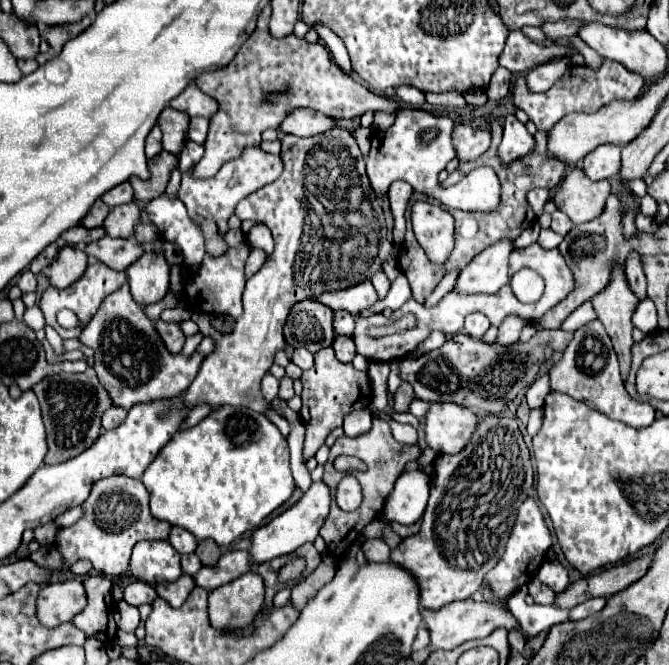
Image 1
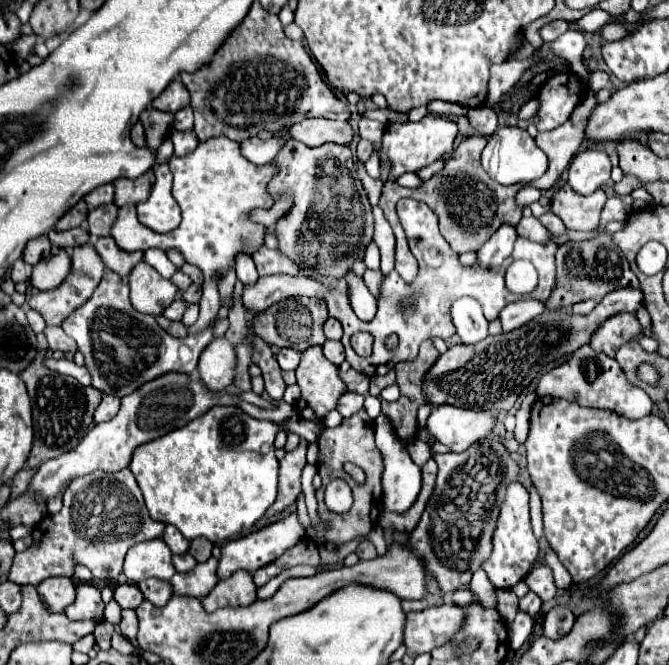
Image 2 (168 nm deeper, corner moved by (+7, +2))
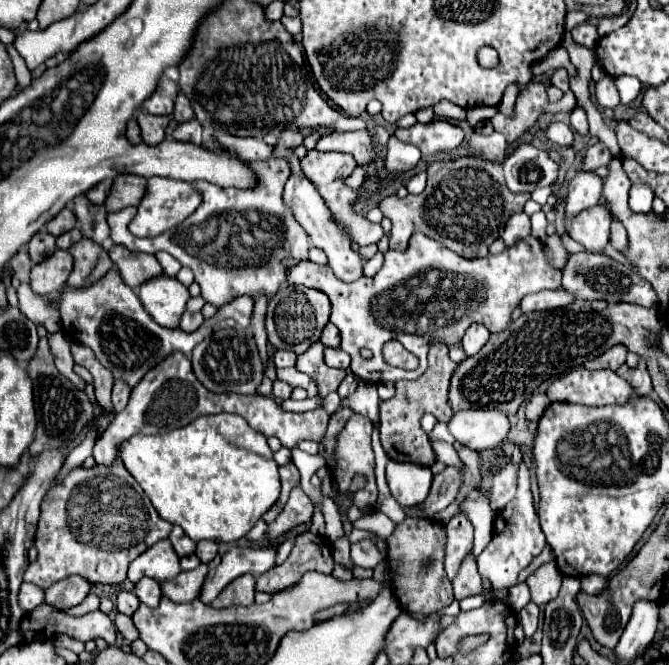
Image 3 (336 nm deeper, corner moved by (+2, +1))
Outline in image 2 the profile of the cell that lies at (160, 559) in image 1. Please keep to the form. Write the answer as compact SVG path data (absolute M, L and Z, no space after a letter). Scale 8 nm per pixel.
M161 538L135 544L125 556L123 574L133 582L141 582L143 578L151 576L159 580L169 580L175 574L171 550Z

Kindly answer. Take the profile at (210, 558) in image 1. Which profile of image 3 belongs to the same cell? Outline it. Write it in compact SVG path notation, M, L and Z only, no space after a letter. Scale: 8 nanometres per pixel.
M200 541L196 547L196 555L202 563L210 563L218 553L218 543L216 541Z

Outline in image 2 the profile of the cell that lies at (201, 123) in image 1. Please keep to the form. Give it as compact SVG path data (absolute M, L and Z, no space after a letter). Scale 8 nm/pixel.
M183 106L183 110L175 112L173 128L175 130L191 130L193 128L193 110L191 110L191 106Z

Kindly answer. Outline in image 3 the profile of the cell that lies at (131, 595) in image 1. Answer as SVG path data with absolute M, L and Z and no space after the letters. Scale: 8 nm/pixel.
M120 591L120 593L118 593L116 609L118 609L120 613L132 615L132 613L138 609L138 605L140 605L140 599L138 599L134 593L130 593L130 591Z

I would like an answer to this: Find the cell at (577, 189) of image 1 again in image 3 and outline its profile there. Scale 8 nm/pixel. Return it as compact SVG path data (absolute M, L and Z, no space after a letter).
M596 205L592 209L580 211L570 227L568 235L582 243L588 251L604 251L610 239L610 211L606 205Z

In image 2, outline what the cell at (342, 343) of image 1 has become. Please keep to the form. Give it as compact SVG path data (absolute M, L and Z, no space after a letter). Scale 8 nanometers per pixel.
M327 340L323 344L323 354L329 362L341 366L341 362L345 362L345 352L343 352L343 344L341 342L335 342L335 340Z

